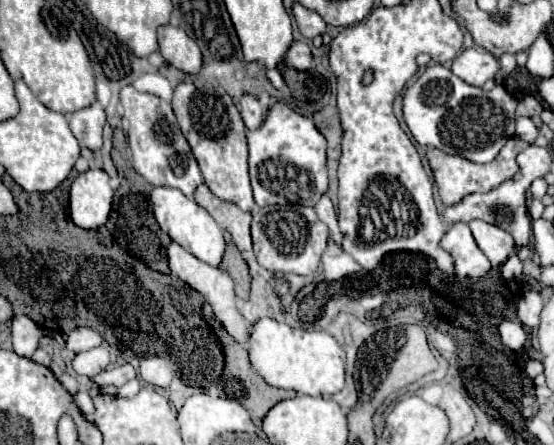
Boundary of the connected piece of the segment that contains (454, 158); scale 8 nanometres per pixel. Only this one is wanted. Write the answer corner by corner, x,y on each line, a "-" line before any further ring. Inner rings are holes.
511,137
505,143
505,147
499,151
499,155
491,163
485,163
485,165
467,161
467,159
463,159
459,155
447,155
447,153
443,153
439,149
429,149
427,151
427,161
431,165
431,171
433,171
433,177
435,177
435,183
437,183
437,191
439,191
439,197
441,197
443,205
455,205
469,193
475,193
475,191
483,191
485,193
485,191
495,189
503,181
511,179
519,171
517,163
515,163
515,157
525,147
529,147
527,141
523,141
519,137

